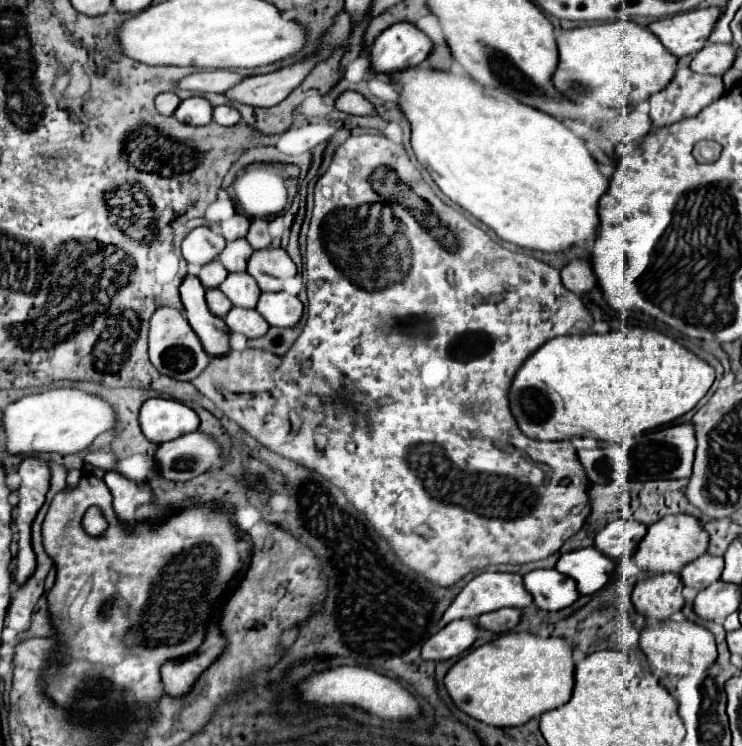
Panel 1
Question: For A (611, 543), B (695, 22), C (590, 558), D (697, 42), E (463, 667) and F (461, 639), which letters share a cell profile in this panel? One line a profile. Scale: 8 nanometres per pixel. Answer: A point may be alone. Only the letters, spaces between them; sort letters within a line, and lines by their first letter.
A
B D
C
E
F

